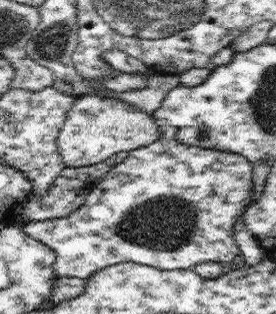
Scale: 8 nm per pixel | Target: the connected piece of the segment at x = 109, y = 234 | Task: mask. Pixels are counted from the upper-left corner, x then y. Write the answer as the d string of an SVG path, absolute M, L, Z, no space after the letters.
M159 126L161 134L158 139L149 143L145 148L139 147L129 151L124 161L118 162L102 179L94 186L95 190L90 191L87 195L86 202L78 210L73 211L66 217L45 219L42 221L34 220L16 220L16 223L22 228L22 231L30 237L37 239L53 249L56 254L55 272L57 277L79 277L87 280L92 274L105 267L122 263L134 262L137 264L147 265L158 268L159 270L190 270L202 262L222 262L225 265L231 262L236 255L241 253L234 237L234 224L237 219L242 217L246 209L252 205L253 197L253 164L243 155L235 154L228 151L218 151L214 149L204 149L200 146L184 145L176 140L177 129L174 126Z

